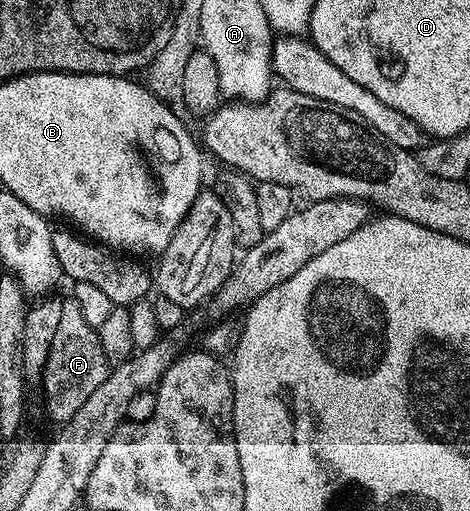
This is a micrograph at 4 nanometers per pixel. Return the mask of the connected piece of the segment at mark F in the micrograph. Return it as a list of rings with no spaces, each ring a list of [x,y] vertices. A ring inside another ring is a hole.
[[[64,299],[61,306],[61,322],[57,334],[53,337],[53,346],[49,350],[41,381],[43,404],[47,407],[48,414],[59,420],[58,422],[66,422],[73,418],[89,394],[105,382],[108,371],[109,365],[101,350],[97,329],[85,322],[75,299]]]

